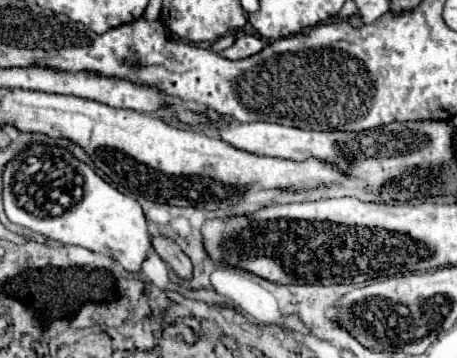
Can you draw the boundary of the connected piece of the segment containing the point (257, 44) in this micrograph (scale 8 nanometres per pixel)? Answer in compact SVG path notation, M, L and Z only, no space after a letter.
M244 34L240 36L230 48L222 50L220 56L222 58L228 58L228 60L242 60L242 58L248 58L252 54L258 54L262 50L262 40L258 36L252 36L252 34Z

